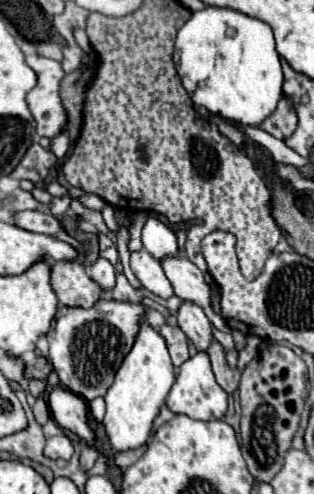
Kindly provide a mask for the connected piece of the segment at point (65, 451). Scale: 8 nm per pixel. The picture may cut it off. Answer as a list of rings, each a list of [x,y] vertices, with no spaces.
[[[56,435],[56,437],[50,437],[46,441],[46,449],[44,449],[44,455],[50,457],[50,459],[70,459],[74,455],[74,445],[70,441],[70,437],[66,435]]]

